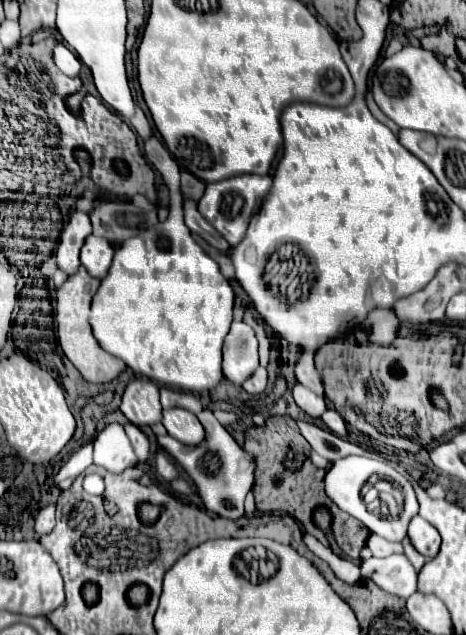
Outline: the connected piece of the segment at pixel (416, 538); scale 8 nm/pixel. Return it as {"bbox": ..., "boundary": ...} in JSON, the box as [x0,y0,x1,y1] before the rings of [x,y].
{"bbox":[408,516,440,558],"boundary":[[[414,516],[408,526],[408,536],[412,546],[426,558],[434,558],[440,550],[440,534],[438,530],[420,516]]]}

